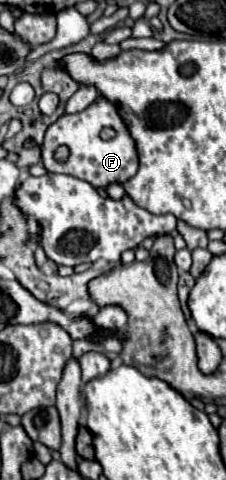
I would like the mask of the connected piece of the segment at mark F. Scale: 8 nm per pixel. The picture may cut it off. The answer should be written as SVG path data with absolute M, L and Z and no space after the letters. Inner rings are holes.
M98 95L98 99L88 105L84 111L74 115L62 115L54 125L48 127L42 161L50 173L66 173L78 179L84 179L96 187L106 187L108 183L126 183L138 171L138 149L134 147L134 139L130 139L130 131L126 131L126 123L118 115L118 107L110 103L110 99ZM102 127L116 129L116 137L112 141L102 141ZM58 147L68 147L68 159L56 161L54 153Z

